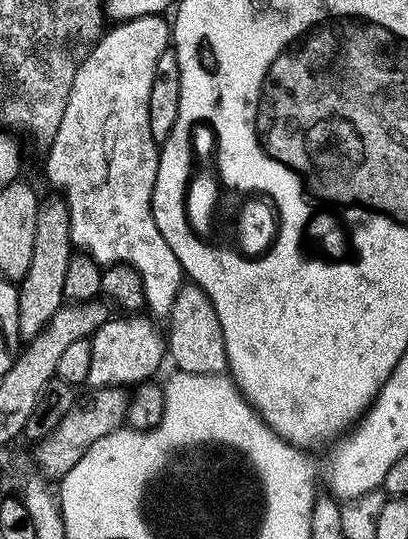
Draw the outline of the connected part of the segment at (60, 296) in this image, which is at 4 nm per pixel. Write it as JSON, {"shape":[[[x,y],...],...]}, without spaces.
{"shape":[[[61,196],[43,200],[38,206],[36,239],[32,243],[32,263],[18,285],[18,335],[22,339],[36,336],[64,304],[64,277],[72,258],[70,243],[70,209]]]}

